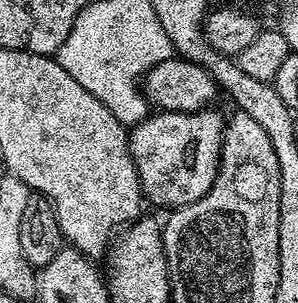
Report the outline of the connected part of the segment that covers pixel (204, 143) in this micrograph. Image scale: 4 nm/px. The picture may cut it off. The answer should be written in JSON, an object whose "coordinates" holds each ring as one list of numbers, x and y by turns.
{"coordinates":[[210,107,194,113,157,111,146,117,140,125,132,126,129,133,129,150,139,171,144,200,154,201,157,205,180,207,203,199,203,195,211,191,217,178,217,168,221,166,221,148,225,138,226,122,226,114,221,114,217,107]]}

